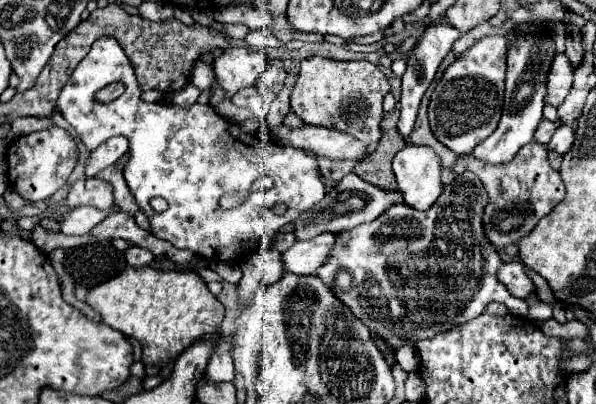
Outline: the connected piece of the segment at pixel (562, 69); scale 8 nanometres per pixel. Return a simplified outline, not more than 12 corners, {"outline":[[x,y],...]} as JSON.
{"outline":[[556,55],[548,71],[546,103],[558,107],[572,89],[572,63]]}

